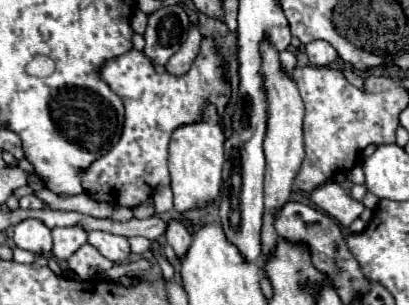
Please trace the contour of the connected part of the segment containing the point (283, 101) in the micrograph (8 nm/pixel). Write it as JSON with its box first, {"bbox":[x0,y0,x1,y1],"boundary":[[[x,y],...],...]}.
{"bbox":[261,45,305,257],"boundary":[[[269,45],[261,49],[261,73],[265,73],[265,89],[269,89],[269,129],[265,133],[265,159],[267,159],[265,217],[263,217],[263,233],[261,233],[263,257],[267,257],[269,251],[275,247],[275,241],[279,239],[273,229],[275,211],[287,203],[295,173],[301,167],[305,151],[303,151],[303,129],[301,129],[303,101],[299,89],[287,73],[281,73],[281,61],[277,61],[277,49],[269,49]]]}

